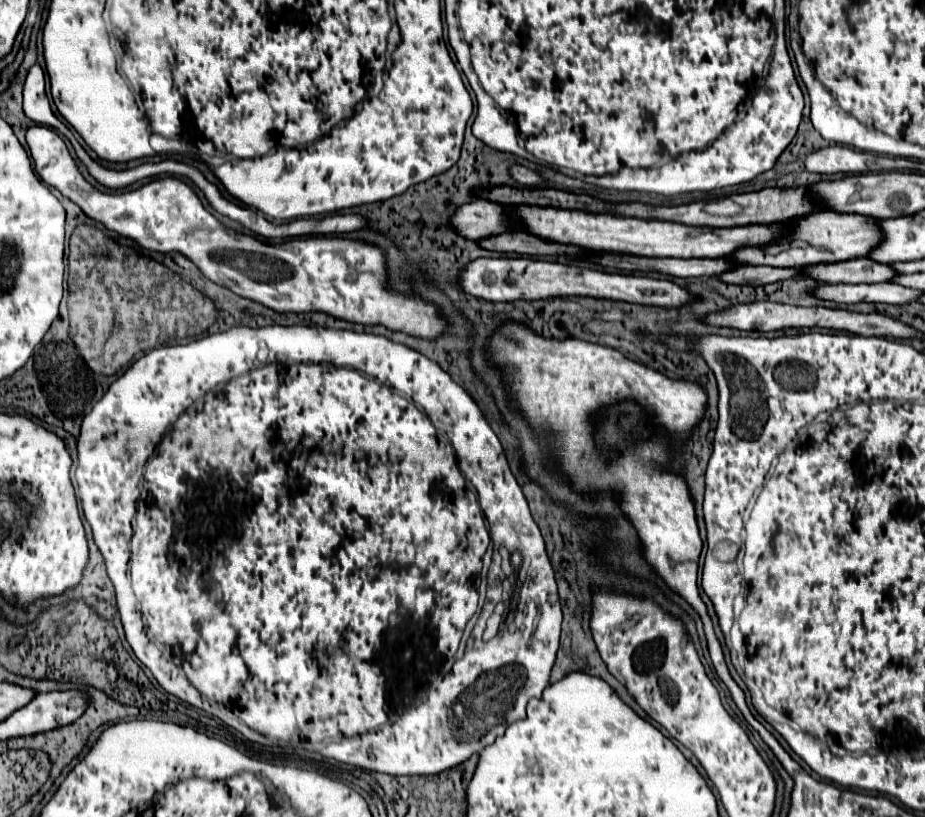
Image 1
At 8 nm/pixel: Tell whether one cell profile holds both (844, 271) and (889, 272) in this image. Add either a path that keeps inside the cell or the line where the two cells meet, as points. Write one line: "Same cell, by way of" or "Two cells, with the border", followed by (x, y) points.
Same cell, by way of (864, 276)

